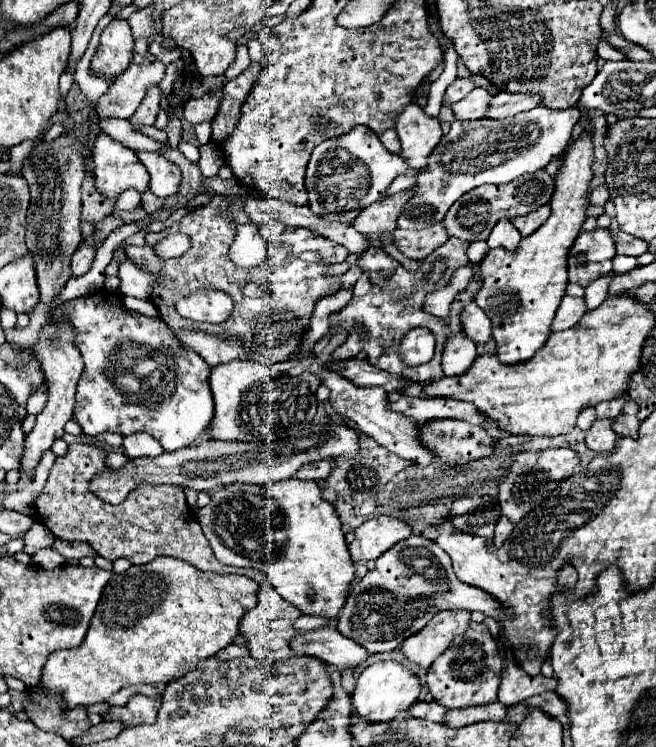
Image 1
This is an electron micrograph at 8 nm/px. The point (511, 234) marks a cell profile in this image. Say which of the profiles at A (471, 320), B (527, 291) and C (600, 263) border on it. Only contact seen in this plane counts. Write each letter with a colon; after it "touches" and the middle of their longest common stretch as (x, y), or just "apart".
A: apart
B: touches (508, 250)
C: apart

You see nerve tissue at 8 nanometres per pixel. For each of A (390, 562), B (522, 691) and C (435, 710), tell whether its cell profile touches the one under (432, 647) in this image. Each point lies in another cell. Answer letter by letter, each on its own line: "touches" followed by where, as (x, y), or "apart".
A: touches (431, 619)
B: apart
C: apart

